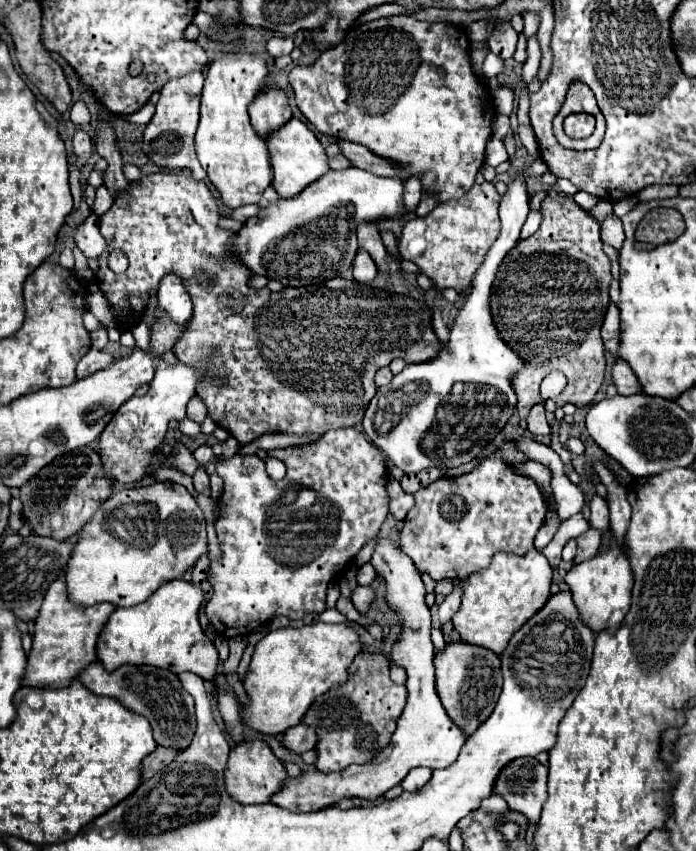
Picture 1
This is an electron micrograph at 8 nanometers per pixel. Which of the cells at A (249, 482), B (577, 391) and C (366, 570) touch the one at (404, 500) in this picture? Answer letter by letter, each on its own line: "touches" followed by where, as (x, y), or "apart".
A: touches (387, 493)
B: apart
C: apart

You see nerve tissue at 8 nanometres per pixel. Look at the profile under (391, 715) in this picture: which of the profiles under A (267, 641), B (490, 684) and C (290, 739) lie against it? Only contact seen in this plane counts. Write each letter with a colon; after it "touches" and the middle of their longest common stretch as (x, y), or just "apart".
A: touches (332, 686)
B: apart
C: touches (312, 730)

